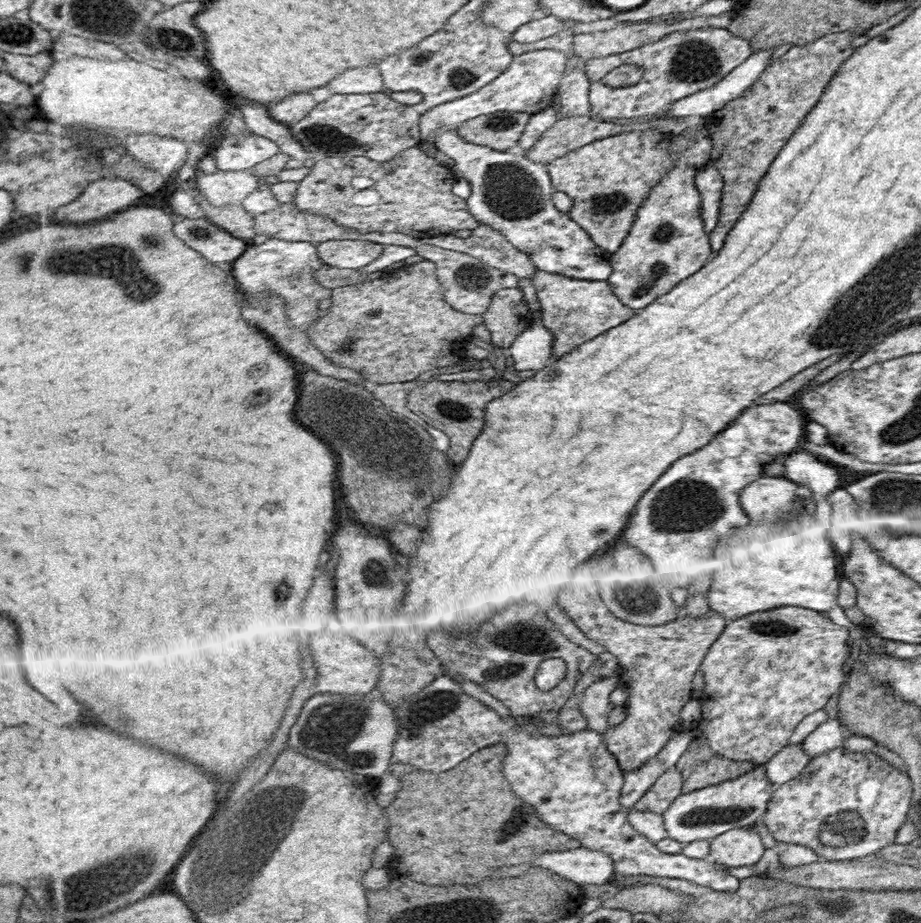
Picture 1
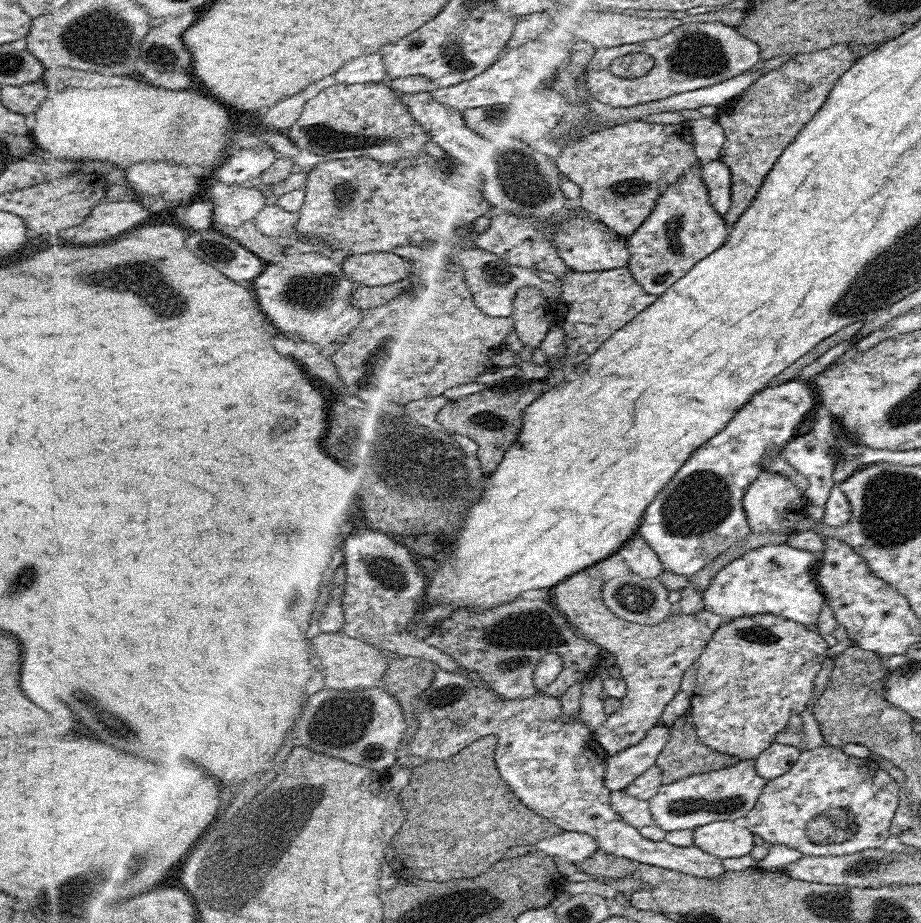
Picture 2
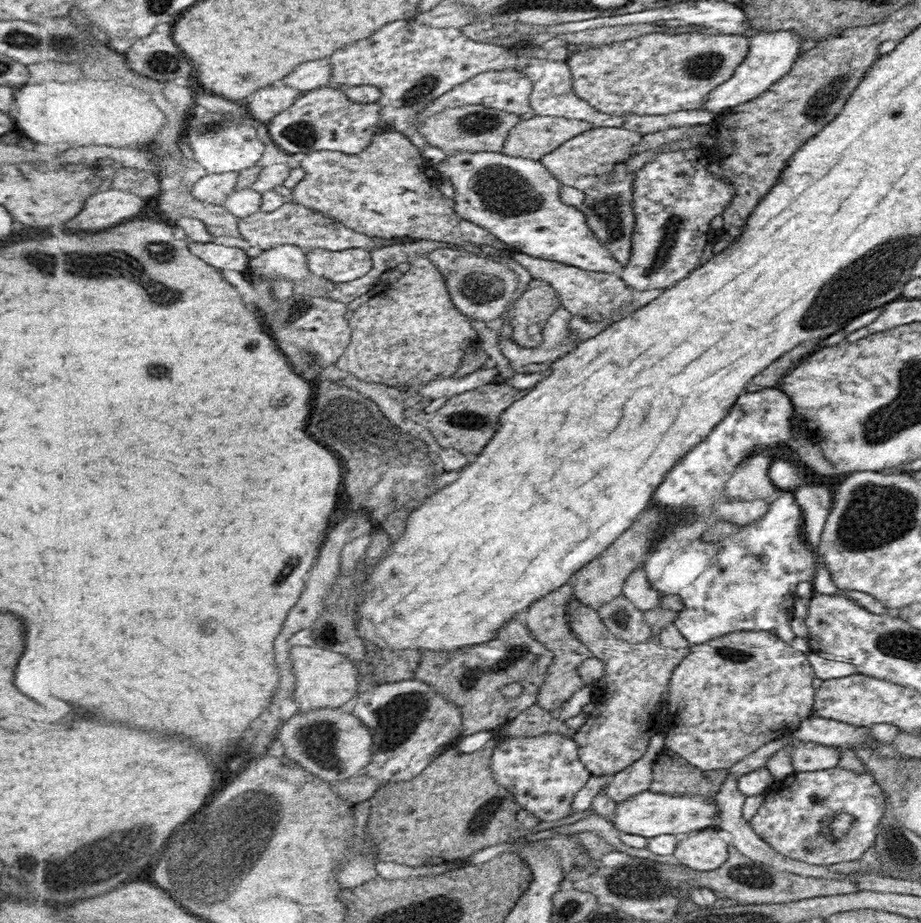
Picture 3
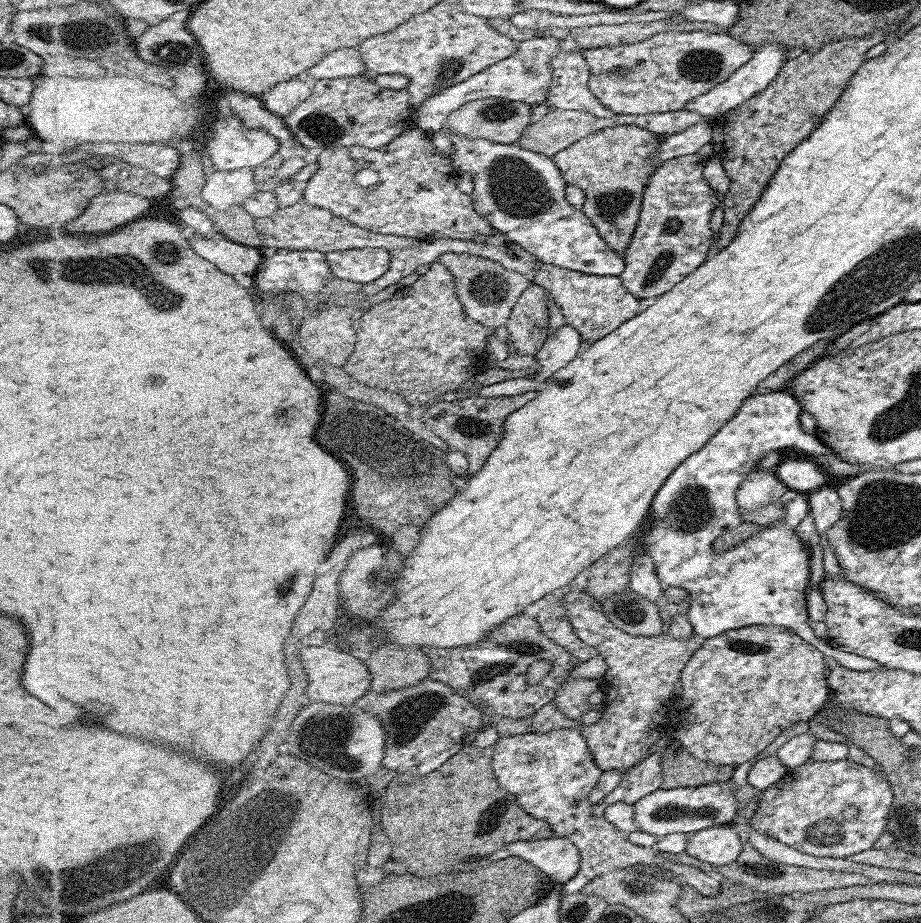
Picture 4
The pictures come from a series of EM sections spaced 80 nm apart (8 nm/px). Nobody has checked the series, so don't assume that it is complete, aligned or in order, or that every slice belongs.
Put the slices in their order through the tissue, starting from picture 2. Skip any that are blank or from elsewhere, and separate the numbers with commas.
2, 1, 4, 3

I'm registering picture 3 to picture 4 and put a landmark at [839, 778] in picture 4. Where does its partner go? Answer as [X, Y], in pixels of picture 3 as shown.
[832, 787]

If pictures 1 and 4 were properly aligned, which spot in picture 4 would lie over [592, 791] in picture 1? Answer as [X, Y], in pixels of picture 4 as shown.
[570, 782]

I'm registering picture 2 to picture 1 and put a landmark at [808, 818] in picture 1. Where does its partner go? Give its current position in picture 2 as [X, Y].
[795, 814]

